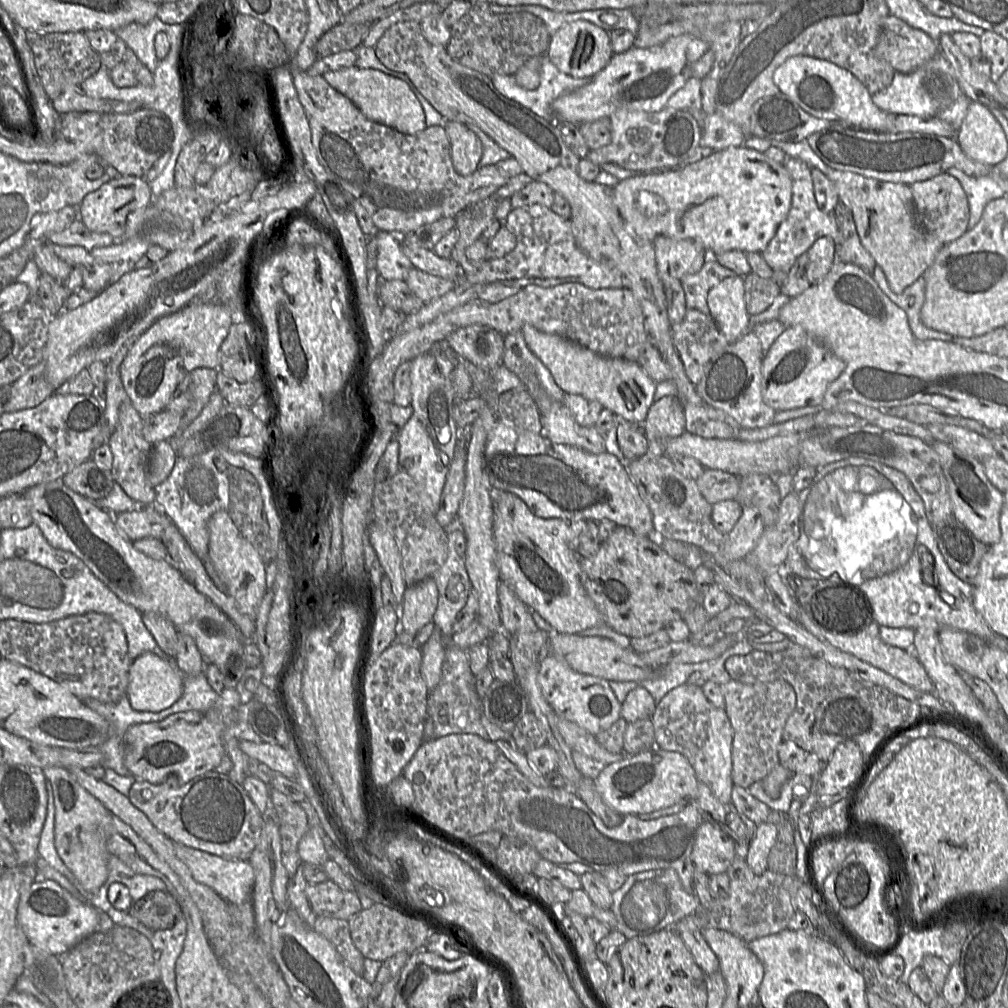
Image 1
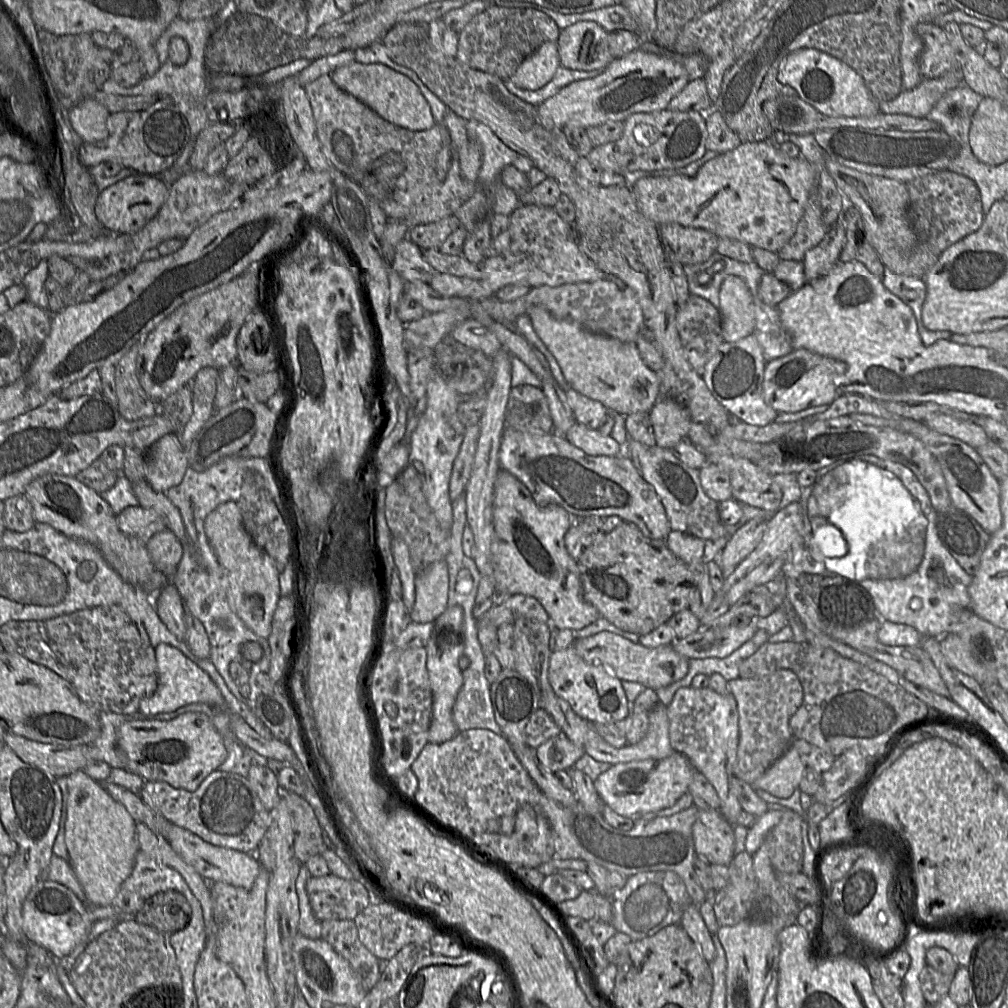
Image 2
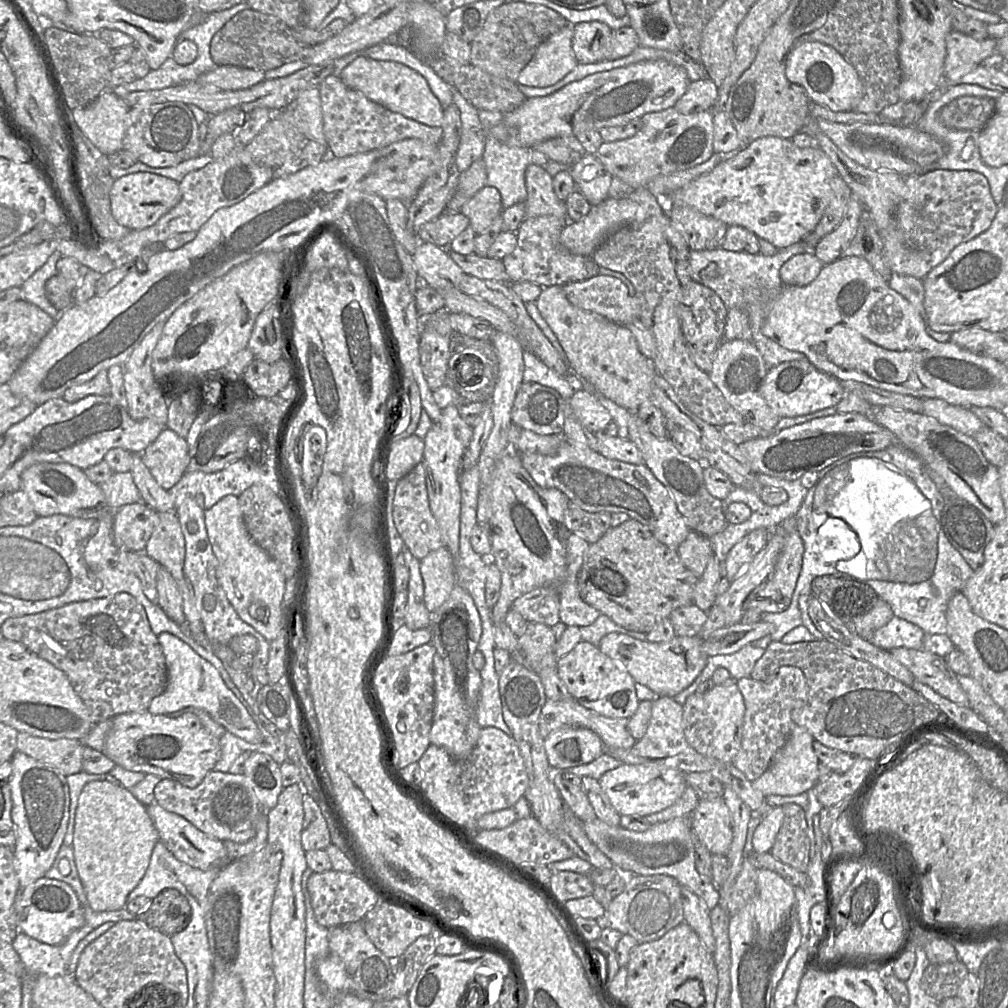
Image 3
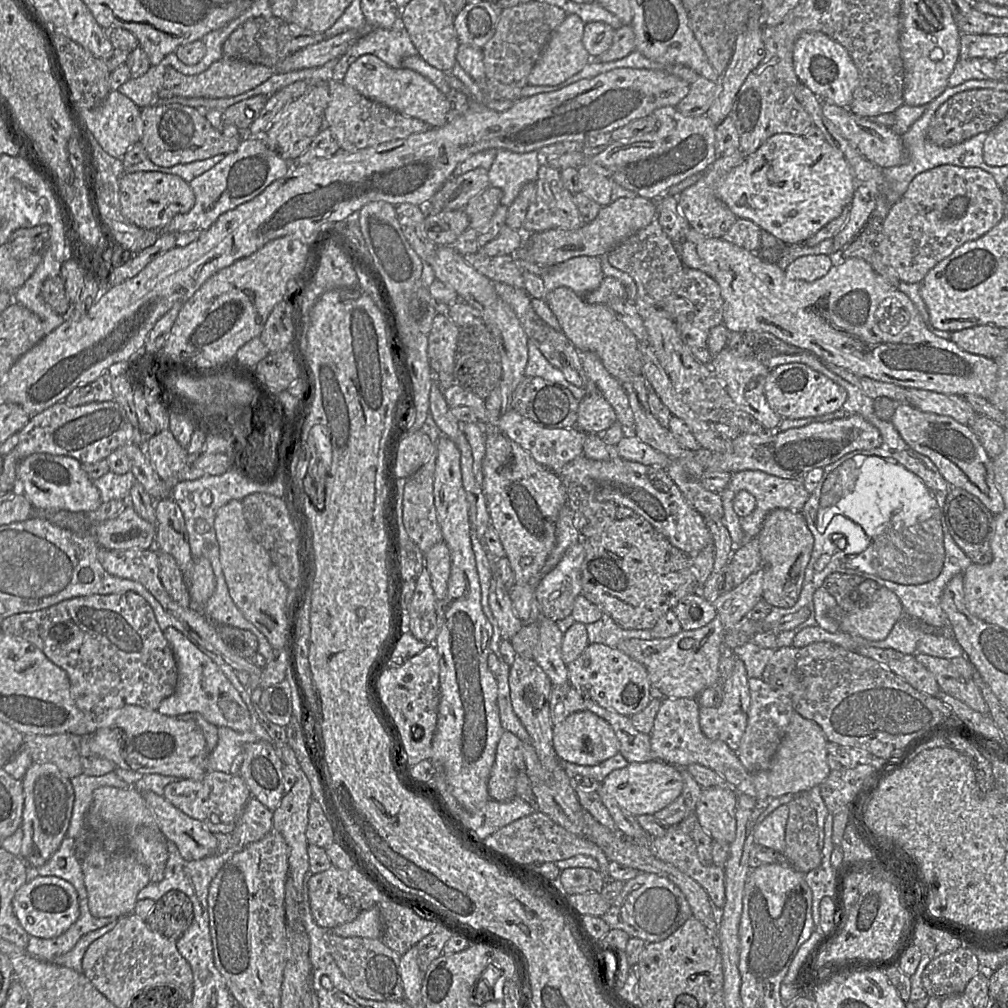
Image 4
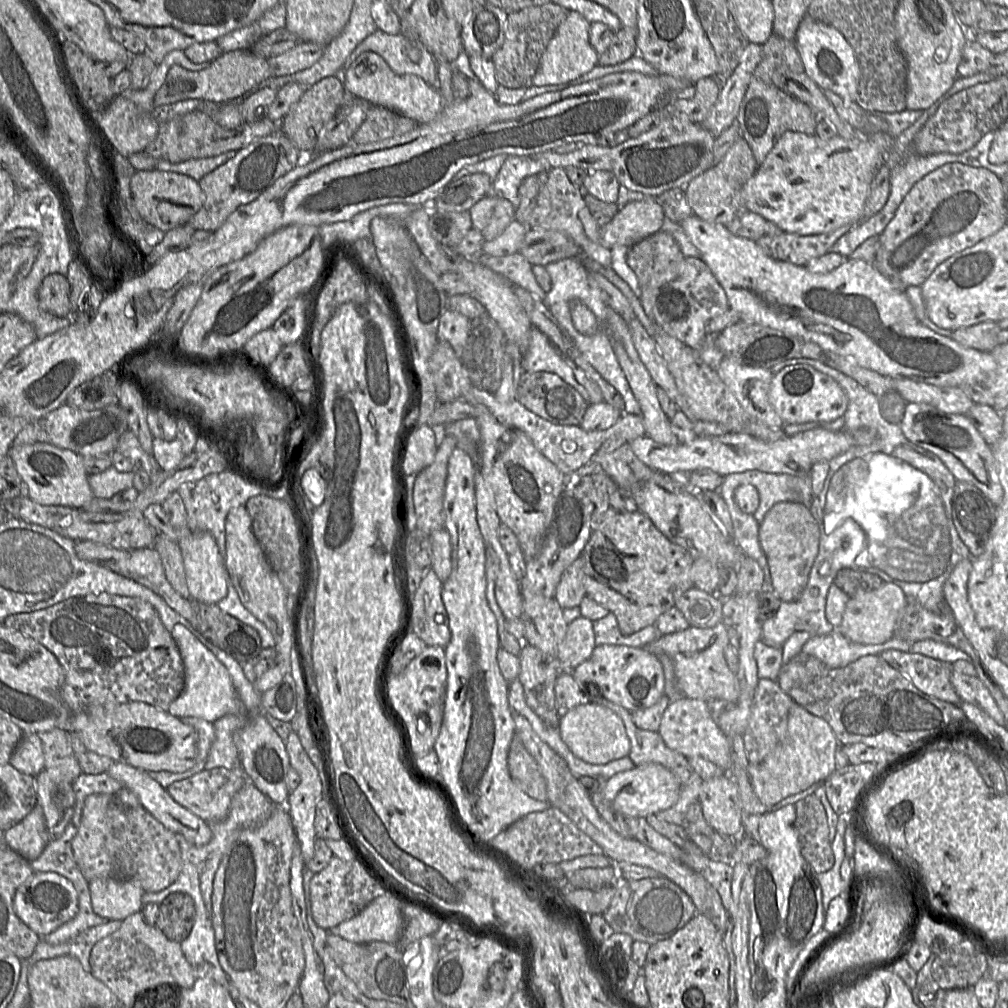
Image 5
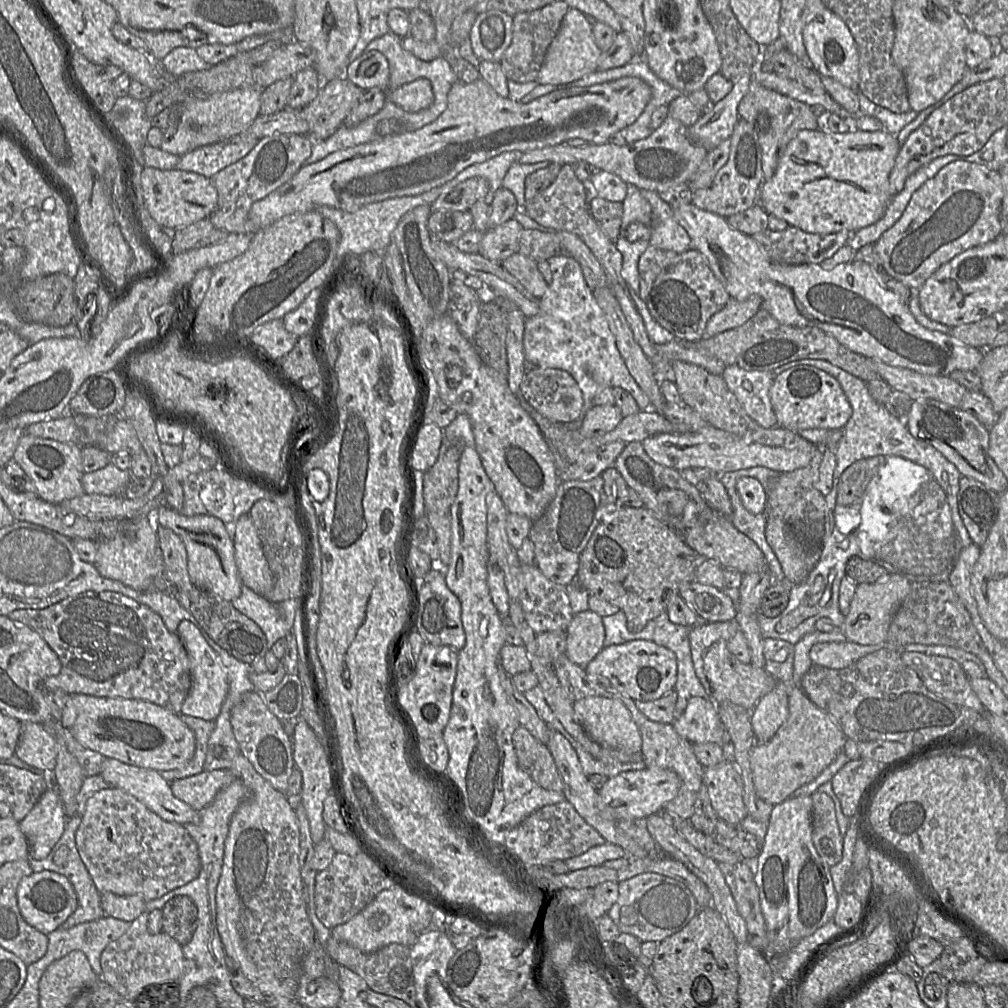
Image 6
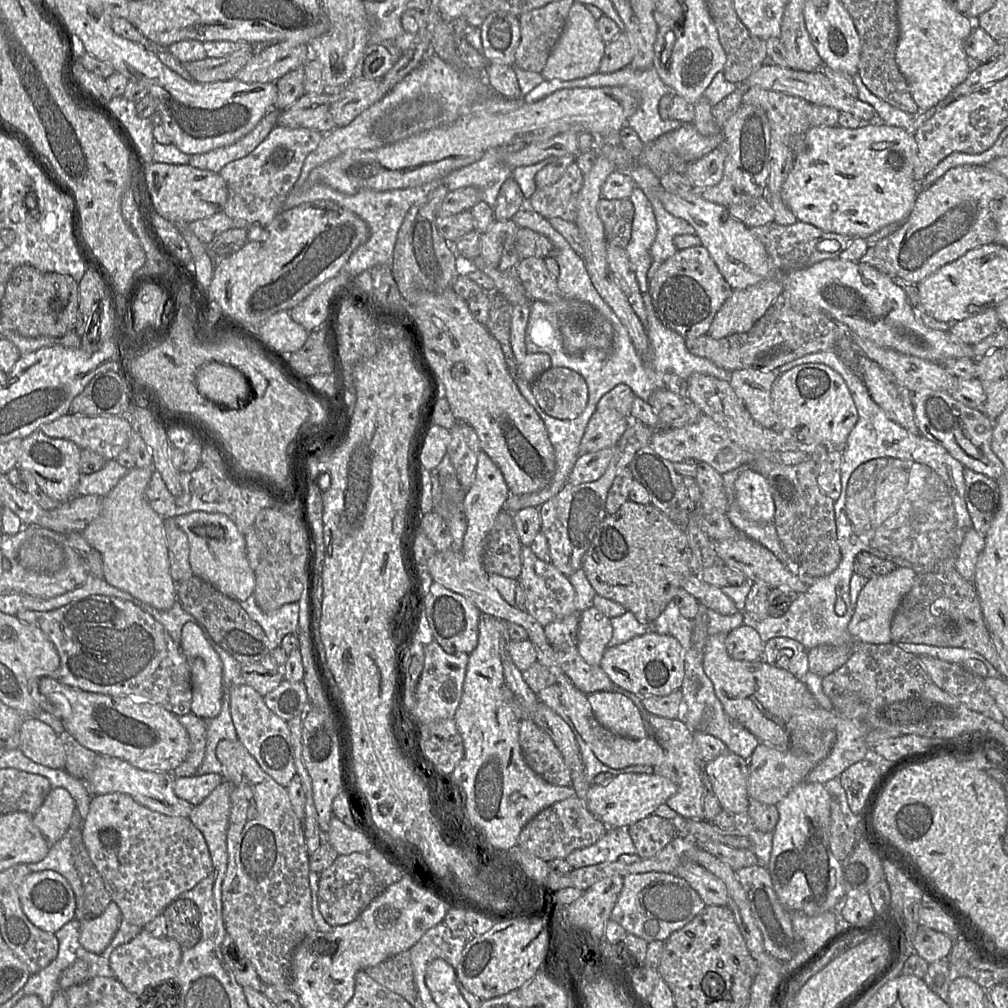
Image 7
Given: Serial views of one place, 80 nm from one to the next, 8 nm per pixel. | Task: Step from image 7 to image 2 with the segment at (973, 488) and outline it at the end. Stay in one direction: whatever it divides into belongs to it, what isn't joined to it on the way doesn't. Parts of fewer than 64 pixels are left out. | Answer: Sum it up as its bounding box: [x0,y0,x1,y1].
[936,504,992,576]

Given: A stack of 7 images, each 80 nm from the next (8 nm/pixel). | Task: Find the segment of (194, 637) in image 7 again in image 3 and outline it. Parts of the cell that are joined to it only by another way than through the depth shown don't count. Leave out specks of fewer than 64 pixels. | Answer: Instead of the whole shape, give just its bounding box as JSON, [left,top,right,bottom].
[147,632,262,743]

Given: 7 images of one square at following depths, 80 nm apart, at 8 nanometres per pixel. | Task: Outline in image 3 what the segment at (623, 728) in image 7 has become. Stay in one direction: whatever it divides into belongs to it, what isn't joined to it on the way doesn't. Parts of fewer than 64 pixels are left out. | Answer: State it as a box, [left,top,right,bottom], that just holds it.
[544,727,605,770]

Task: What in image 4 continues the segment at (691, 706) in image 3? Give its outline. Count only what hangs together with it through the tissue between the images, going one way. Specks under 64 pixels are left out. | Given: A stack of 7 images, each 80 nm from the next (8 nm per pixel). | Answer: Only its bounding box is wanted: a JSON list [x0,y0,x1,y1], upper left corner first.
[699,658,750,751]

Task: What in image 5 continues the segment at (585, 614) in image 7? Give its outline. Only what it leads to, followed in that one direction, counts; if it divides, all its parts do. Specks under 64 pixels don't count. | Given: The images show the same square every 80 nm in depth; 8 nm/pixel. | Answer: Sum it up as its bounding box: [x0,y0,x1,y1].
[558,615,595,672]

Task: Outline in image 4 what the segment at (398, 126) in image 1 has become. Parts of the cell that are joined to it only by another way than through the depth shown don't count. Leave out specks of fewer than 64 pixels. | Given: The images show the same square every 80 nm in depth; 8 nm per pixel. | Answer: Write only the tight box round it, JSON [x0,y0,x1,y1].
[342,54,450,127]

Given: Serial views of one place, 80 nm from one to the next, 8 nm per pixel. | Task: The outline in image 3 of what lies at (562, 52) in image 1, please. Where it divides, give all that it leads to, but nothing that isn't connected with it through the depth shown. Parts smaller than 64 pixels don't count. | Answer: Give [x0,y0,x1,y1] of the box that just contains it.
[572,21,612,64]

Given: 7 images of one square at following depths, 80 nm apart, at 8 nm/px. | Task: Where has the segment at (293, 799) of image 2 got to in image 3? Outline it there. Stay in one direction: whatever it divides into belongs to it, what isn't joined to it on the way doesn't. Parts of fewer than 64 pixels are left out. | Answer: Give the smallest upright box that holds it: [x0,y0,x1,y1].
[301,793,330,852]

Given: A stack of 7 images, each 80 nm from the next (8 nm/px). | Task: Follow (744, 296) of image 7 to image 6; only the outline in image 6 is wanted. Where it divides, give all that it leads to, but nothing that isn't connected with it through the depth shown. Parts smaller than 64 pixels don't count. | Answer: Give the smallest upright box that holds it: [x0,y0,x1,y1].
[705,296,762,338]

